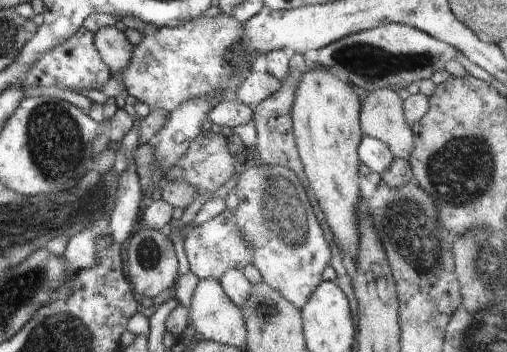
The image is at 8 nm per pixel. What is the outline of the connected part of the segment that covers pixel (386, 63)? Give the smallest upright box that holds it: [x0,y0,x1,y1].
[317,23,458,92]

